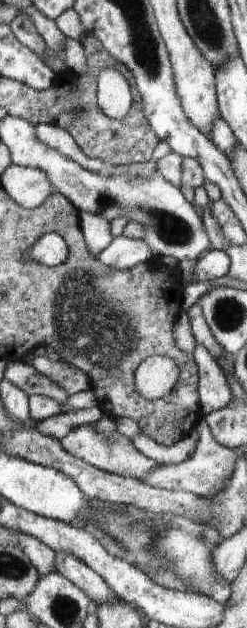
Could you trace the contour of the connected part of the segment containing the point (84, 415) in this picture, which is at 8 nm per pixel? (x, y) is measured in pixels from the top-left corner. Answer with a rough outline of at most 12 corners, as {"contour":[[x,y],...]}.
{"contour":[[99,406],[36,422],[40,434],[62,439],[105,414]]}

